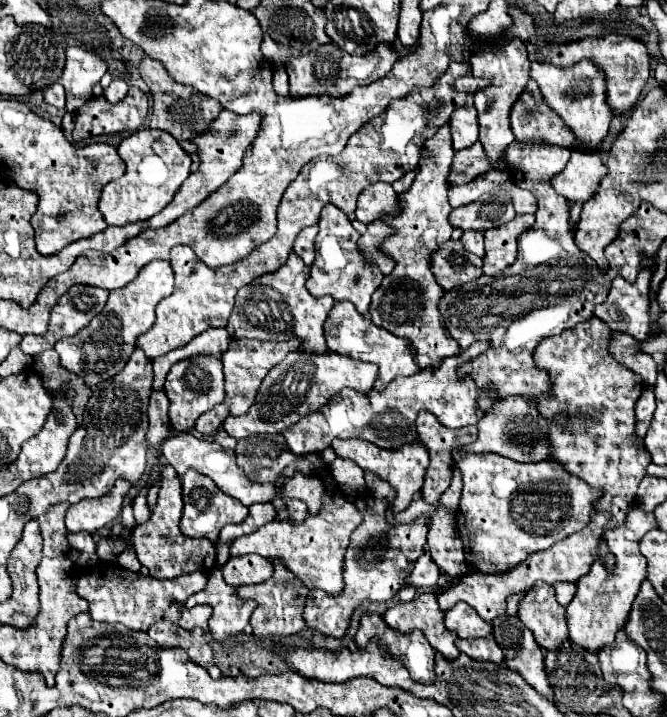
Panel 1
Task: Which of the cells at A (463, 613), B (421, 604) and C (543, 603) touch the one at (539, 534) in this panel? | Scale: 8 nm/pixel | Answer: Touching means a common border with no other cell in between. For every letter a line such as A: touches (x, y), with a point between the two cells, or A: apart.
A: apart
B: apart
C: apart

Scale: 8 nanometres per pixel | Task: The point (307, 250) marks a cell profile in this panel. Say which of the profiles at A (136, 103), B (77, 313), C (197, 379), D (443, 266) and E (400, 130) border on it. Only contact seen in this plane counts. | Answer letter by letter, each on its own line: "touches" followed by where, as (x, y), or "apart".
A: apart
B: apart
C: apart
D: apart
E: touches (299, 231)

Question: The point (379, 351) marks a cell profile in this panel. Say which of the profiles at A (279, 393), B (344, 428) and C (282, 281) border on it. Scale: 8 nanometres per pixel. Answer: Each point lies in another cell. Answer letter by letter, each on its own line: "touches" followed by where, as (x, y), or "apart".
A: touches (359, 360)
B: touches (393, 379)
C: touches (323, 329)

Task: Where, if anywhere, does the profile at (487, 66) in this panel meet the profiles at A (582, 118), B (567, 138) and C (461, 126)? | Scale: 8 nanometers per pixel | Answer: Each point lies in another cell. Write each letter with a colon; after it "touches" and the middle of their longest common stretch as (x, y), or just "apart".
A: touches (530, 70)
B: touches (511, 109)
C: touches (477, 120)

